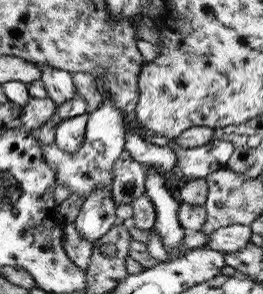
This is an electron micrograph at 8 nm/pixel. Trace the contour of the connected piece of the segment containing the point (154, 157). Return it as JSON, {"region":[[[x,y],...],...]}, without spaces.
{"region":[[[130,129],[125,130],[124,134],[124,150],[129,153],[131,159],[146,168],[151,167],[157,170],[165,180],[170,176],[174,177],[171,175],[171,169],[177,160],[171,148],[154,146],[146,139],[142,140],[135,131]]]}

